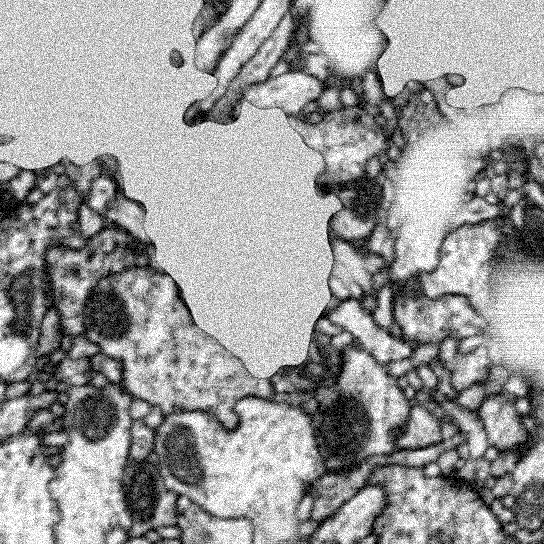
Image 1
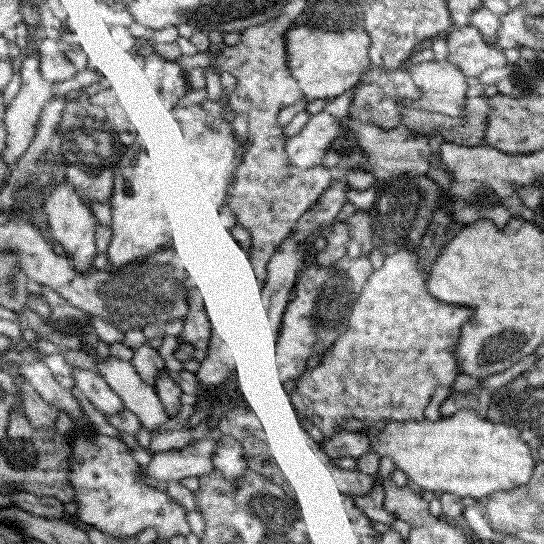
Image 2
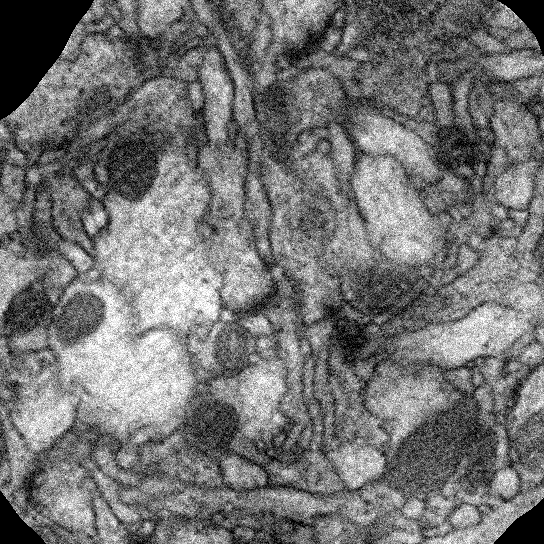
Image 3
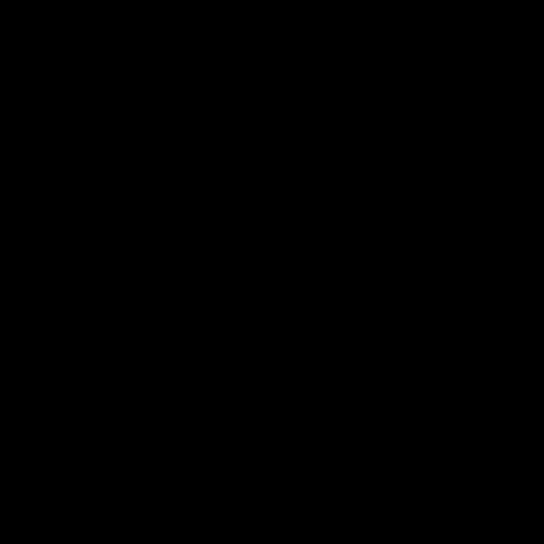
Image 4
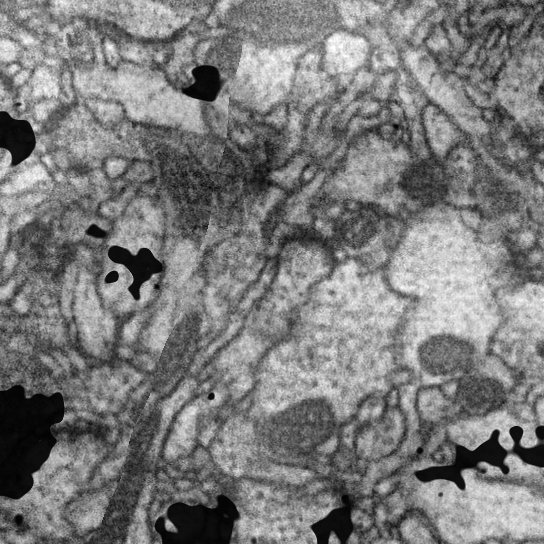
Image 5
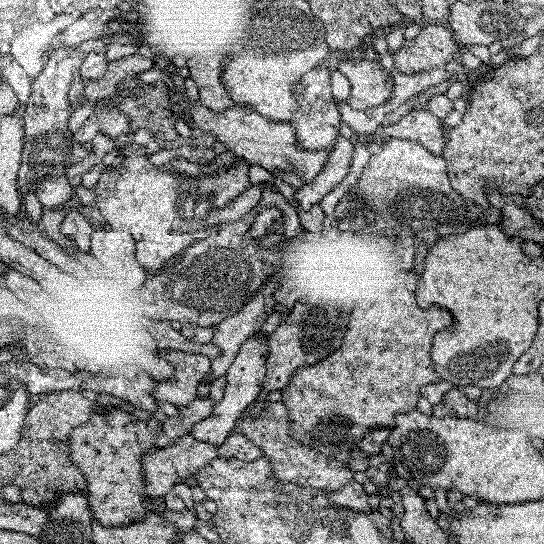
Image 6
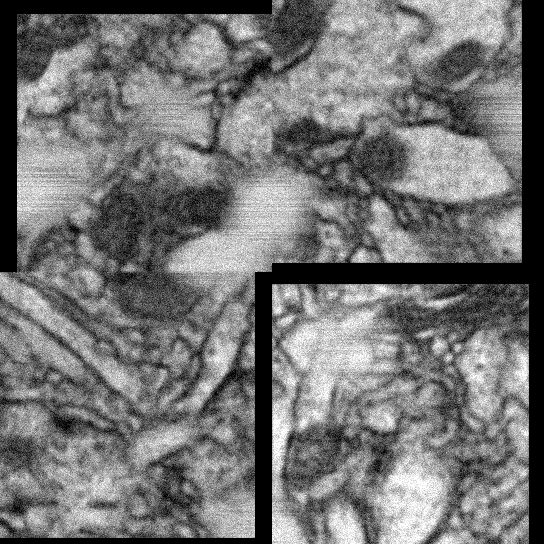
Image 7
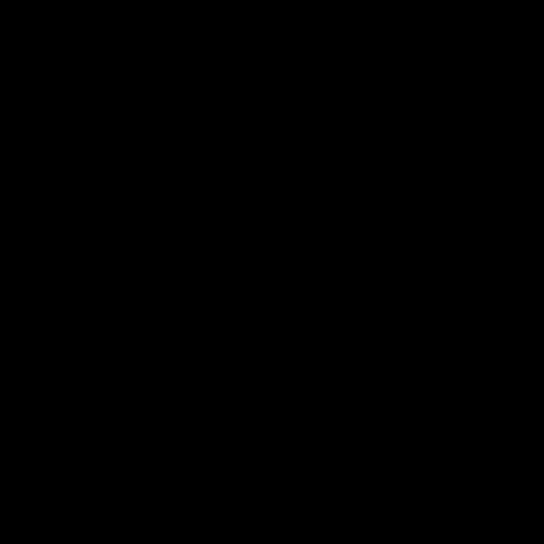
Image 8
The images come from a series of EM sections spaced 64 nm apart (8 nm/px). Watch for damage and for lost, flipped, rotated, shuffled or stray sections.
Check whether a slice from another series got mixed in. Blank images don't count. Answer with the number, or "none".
none

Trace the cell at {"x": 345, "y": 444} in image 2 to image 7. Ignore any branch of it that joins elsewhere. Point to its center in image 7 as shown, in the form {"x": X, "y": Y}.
{"x": 340, "y": 149}

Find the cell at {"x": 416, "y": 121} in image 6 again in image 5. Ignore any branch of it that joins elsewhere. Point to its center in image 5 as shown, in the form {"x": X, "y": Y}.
{"x": 443, "y": 136}

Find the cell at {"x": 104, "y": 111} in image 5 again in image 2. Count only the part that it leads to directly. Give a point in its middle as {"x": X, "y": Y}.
{"x": 121, "y": 38}

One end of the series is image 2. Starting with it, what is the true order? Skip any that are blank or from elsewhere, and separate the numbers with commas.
2, 7, 6, 1, 3, 5

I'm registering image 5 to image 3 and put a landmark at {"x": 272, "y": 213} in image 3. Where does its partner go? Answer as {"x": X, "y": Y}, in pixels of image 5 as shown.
{"x": 237, "y": 296}

